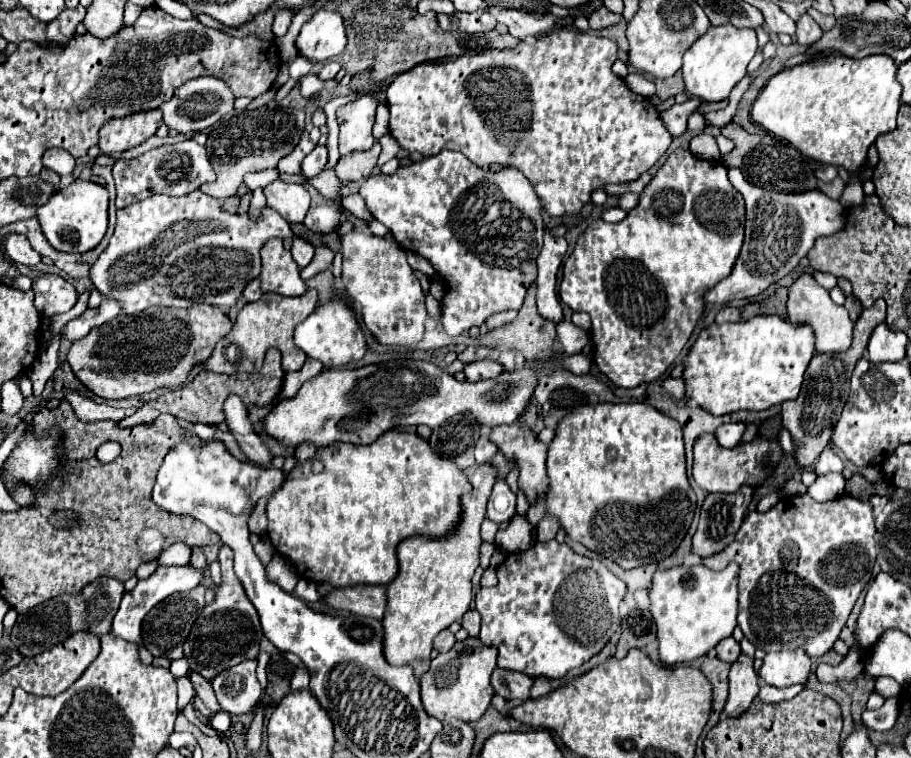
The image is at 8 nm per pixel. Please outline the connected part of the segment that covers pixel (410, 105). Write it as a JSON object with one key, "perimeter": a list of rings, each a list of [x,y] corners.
{"perimeter":[[[555,29],[543,37],[539,37],[533,45],[519,43],[515,49],[505,49],[505,51],[487,51],[487,53],[477,53],[477,55],[461,55],[451,61],[443,63],[423,63],[417,65],[415,69],[409,69],[407,73],[399,73],[391,85],[387,87],[387,105],[391,111],[391,121],[389,121],[389,131],[397,139],[401,147],[407,151],[419,151],[423,157],[427,155],[437,155],[441,149],[451,149],[451,151],[461,151],[465,157],[469,157],[475,165],[485,167],[485,165],[501,165],[501,167],[517,167],[535,187],[541,205],[547,209],[551,217],[563,217],[565,213],[577,213],[587,201],[591,201],[591,193],[595,189],[603,189],[605,183],[625,183],[631,179],[637,179],[641,173],[649,171],[659,157],[667,151],[671,145],[671,135],[665,129],[665,125],[659,119],[657,109],[649,103],[647,97],[641,97],[633,93],[623,79],[619,79],[613,71],[611,65],[617,59],[617,45],[611,39],[589,35],[577,29]]]}

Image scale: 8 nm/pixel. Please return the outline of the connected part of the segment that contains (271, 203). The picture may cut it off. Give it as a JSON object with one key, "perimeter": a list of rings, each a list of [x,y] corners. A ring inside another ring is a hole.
{"perimeter":[[[277,179],[263,191],[269,209],[275,209],[289,223],[303,223],[309,209],[309,193],[303,185],[283,183],[281,179]]]}

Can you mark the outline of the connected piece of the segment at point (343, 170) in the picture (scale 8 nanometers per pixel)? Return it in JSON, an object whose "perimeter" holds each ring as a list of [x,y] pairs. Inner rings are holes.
{"perimeter":[[[375,143],[369,151],[363,151],[363,153],[353,153],[351,157],[341,157],[337,167],[335,167],[335,173],[337,177],[345,183],[345,181],[359,181],[359,179],[365,179],[373,173],[375,165],[377,165],[377,159],[379,159],[379,143]]]}

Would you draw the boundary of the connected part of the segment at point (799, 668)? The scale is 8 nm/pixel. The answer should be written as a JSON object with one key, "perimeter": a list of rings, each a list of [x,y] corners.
{"perimeter":[[[801,649],[767,653],[763,667],[759,669],[759,679],[771,687],[789,687],[793,683],[807,683],[811,673],[811,659],[803,655]]]}

